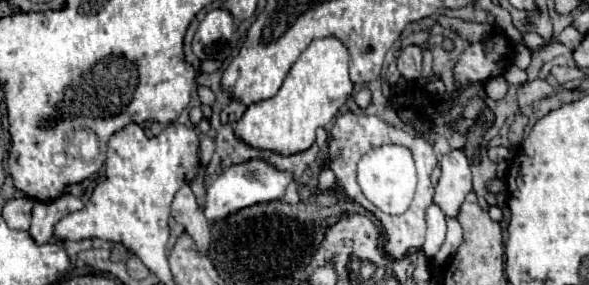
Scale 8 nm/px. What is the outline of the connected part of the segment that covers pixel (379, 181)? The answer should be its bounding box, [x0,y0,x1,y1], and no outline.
[357,145,417,215]

